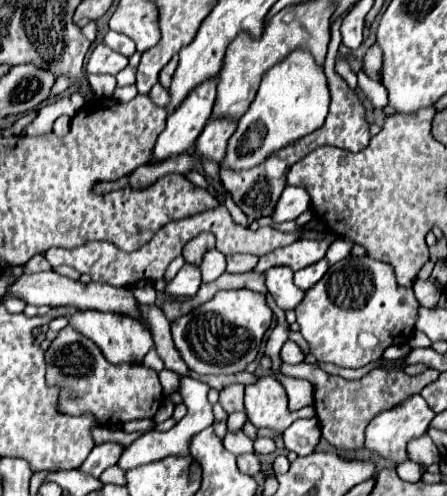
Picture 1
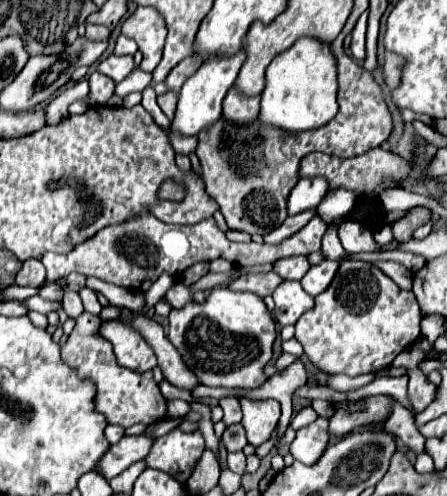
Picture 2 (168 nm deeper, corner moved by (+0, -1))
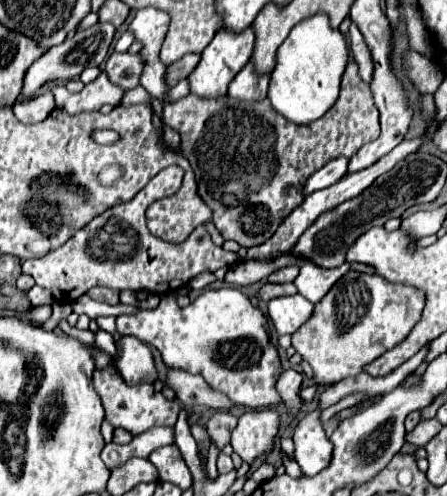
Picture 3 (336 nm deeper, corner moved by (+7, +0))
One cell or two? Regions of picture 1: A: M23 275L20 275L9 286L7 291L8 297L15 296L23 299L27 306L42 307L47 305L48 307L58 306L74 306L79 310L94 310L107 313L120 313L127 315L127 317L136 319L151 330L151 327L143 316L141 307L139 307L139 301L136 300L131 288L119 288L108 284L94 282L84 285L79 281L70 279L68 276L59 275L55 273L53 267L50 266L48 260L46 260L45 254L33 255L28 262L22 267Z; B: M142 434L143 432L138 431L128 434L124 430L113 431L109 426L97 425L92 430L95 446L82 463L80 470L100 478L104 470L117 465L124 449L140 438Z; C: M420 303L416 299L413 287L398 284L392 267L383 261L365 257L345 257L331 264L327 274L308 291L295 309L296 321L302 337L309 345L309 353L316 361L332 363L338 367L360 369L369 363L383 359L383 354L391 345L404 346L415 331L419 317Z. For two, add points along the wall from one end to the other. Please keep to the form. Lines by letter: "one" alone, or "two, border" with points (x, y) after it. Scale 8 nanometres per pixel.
A: two, border (51, 270), (37, 271), (24, 274)
B: two, border (95, 445), (101, 442), (114, 441), (119, 442), (125, 447)
C: one

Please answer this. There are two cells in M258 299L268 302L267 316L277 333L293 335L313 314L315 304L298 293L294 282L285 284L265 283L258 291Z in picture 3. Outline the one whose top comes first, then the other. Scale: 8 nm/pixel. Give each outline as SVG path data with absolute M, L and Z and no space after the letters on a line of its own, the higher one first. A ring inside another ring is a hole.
M294 282L285 284L265 283L258 291L258 299L269 302L273 299L292 296L298 292Z
M303 295L280 297L268 302L267 316L272 320L277 333L293 335L313 314L315 304L307 301Z

